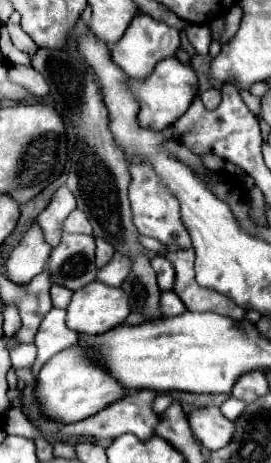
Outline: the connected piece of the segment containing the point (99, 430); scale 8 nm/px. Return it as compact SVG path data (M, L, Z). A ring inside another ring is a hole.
M133 390L129 392L127 396L119 398L117 402L109 404L107 408L103 408L101 412L97 412L95 416L89 416L85 420L79 420L75 424L67 424L59 430L59 438L61 440L67 440L71 436L91 436L91 438L99 438L99 440L113 440L125 432L131 432L135 434L139 440L149 440L149 436L153 436L161 416L153 412L153 400L155 400L157 392L155 390Z

